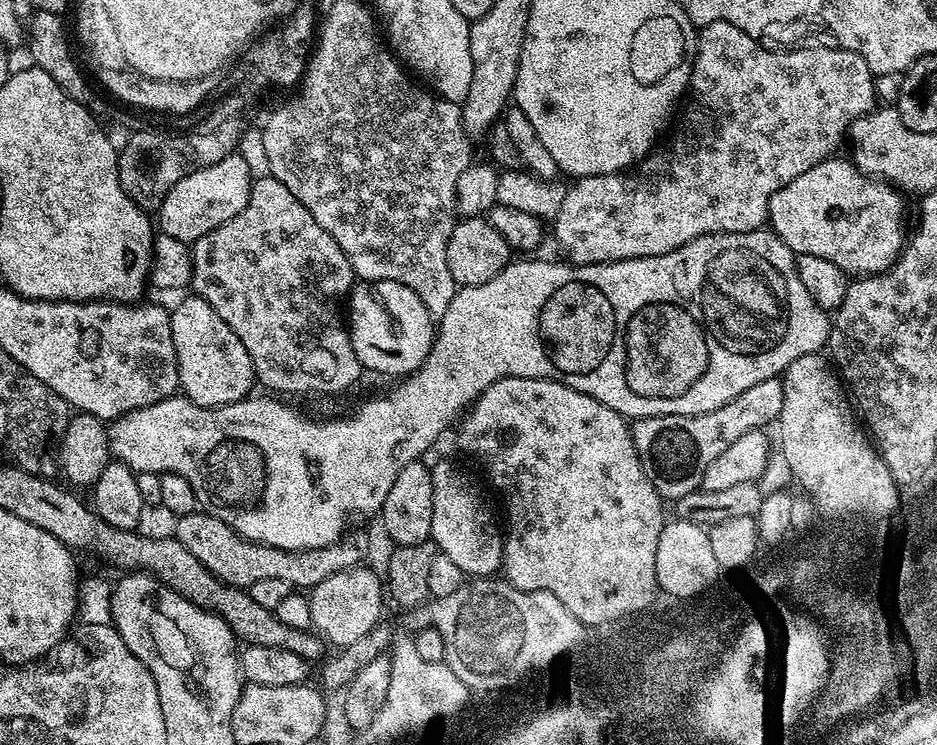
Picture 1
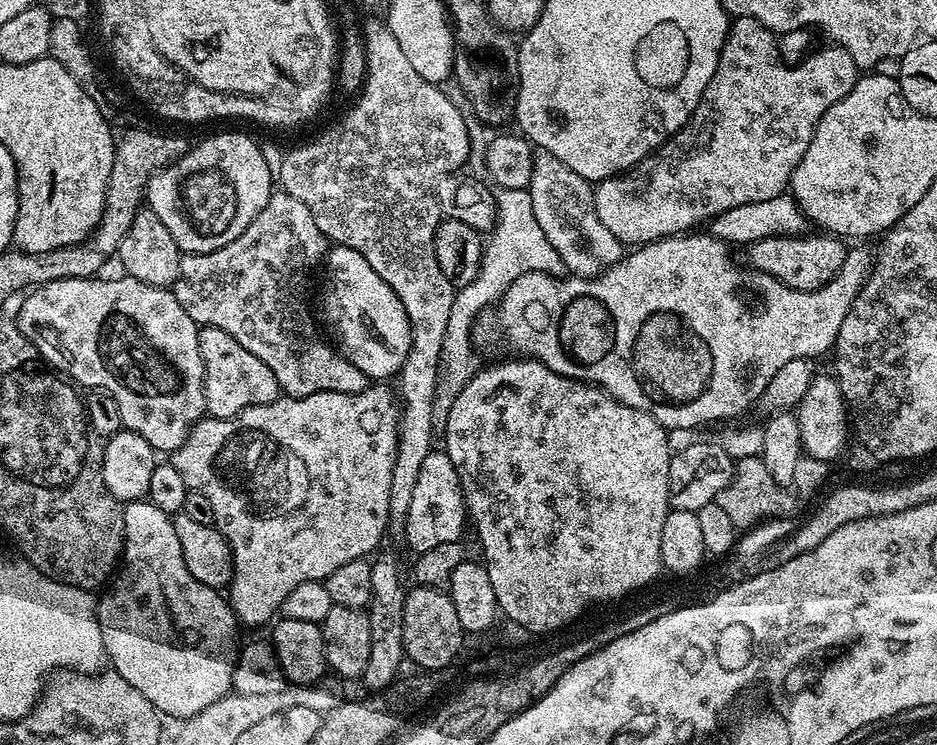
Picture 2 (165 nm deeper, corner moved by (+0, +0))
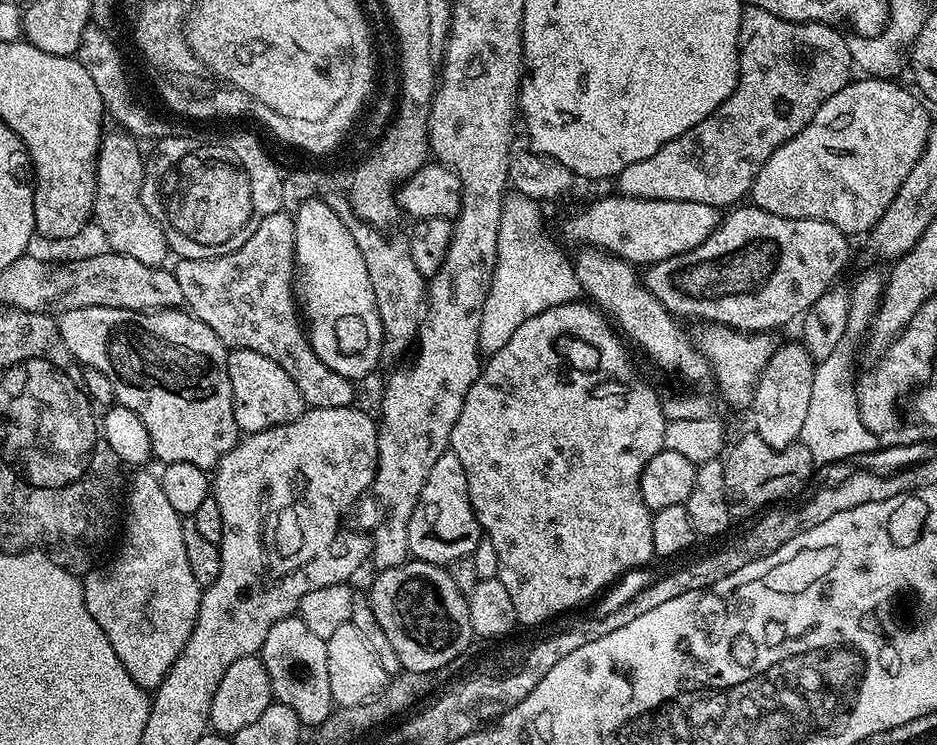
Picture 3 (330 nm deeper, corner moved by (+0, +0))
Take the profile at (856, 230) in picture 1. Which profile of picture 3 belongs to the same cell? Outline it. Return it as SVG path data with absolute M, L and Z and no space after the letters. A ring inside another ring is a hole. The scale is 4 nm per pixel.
M613 194L613 196L604 196L601 200L586 205L577 216L570 217L564 224L564 236L568 240L588 240L584 242L591 247L627 260L633 266L647 266L666 258L674 258L678 254L686 254L690 250L702 246L702 242L706 242L706 238L715 230L721 219L722 216L718 209L706 202L643 200Z

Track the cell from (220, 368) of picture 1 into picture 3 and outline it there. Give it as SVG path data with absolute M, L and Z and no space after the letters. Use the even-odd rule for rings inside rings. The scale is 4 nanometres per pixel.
M234 348L228 354L228 373L232 391L232 409L241 433L261 432L274 426L294 422L306 410L304 400L295 382L266 354L254 350Z

